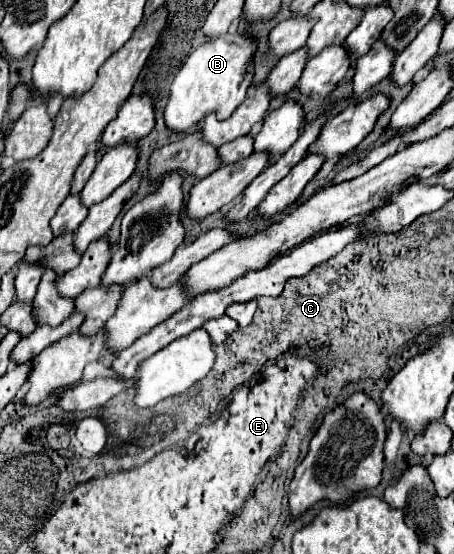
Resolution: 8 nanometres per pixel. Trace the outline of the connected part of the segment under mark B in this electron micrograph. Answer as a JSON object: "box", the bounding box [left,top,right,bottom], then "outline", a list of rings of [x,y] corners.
{"box":[165,34,257,132],"outline":[[[225,34],[217,38],[205,38],[205,42],[185,60],[175,82],[171,84],[169,102],[165,108],[165,122],[171,130],[183,132],[197,126],[207,114],[217,112],[217,118],[225,120],[245,100],[253,80],[251,60],[257,52],[255,38],[245,34]]]}

